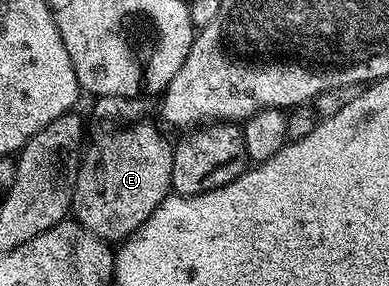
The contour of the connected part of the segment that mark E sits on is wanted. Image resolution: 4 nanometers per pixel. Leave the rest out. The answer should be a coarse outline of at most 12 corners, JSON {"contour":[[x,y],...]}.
{"contour":[[149,123],[112,131],[71,212],[126,240],[172,191],[175,149]]}

